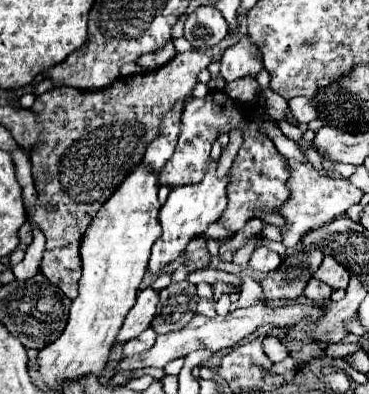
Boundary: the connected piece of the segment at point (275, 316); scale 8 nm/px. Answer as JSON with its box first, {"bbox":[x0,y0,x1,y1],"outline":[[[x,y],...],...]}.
{"bbox":[114,303,322,373],"outline":[[[256,303],[252,307],[246,307],[246,309],[236,309],[232,313],[228,313],[226,317],[214,317],[214,319],[208,319],[208,317],[194,317],[192,323],[188,323],[182,331],[178,333],[166,333],[166,335],[158,335],[156,337],[156,343],[140,353],[140,355],[134,355],[134,357],[124,357],[114,373],[126,373],[126,371],[134,371],[138,367],[166,367],[166,363],[182,357],[182,355],[188,355],[190,351],[194,349],[200,349],[200,347],[208,347],[212,351],[220,351],[224,347],[232,347],[236,343],[240,343],[244,337],[248,337],[250,333],[254,333],[258,327],[266,325],[270,329],[284,329],[284,327],[292,327],[294,323],[302,321],[302,319],[316,319],[320,315],[320,307],[322,305],[308,305],[308,303],[288,303],[288,305],[262,305],[262,303]]]}

